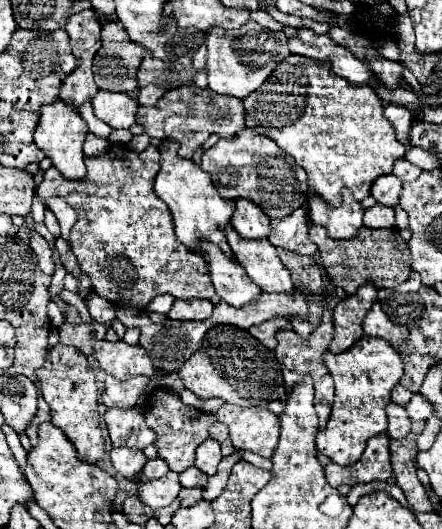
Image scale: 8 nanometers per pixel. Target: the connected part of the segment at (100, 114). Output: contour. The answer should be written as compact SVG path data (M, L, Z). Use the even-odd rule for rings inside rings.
M99 90L93 100L93 114L111 128L131 128L135 124L137 100L129 94L115 94Z

